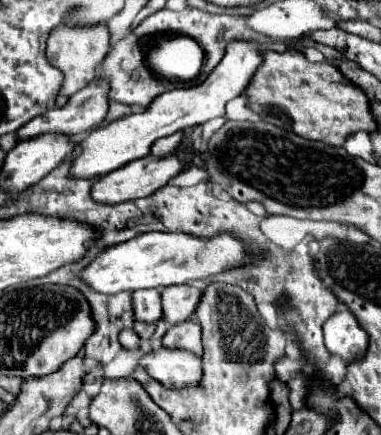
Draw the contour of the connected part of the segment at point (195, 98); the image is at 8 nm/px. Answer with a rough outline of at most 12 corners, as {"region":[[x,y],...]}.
{"region":[[232,40],[198,86],[158,96],[80,142],[72,174],[98,178],[154,140],[224,116],[262,64]]}

